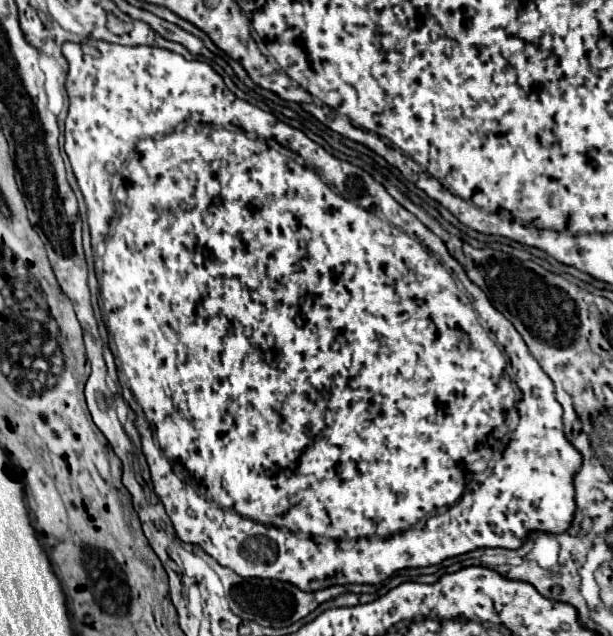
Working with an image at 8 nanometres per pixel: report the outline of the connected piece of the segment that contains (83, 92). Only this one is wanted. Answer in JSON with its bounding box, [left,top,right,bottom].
[63,39,583,591]

